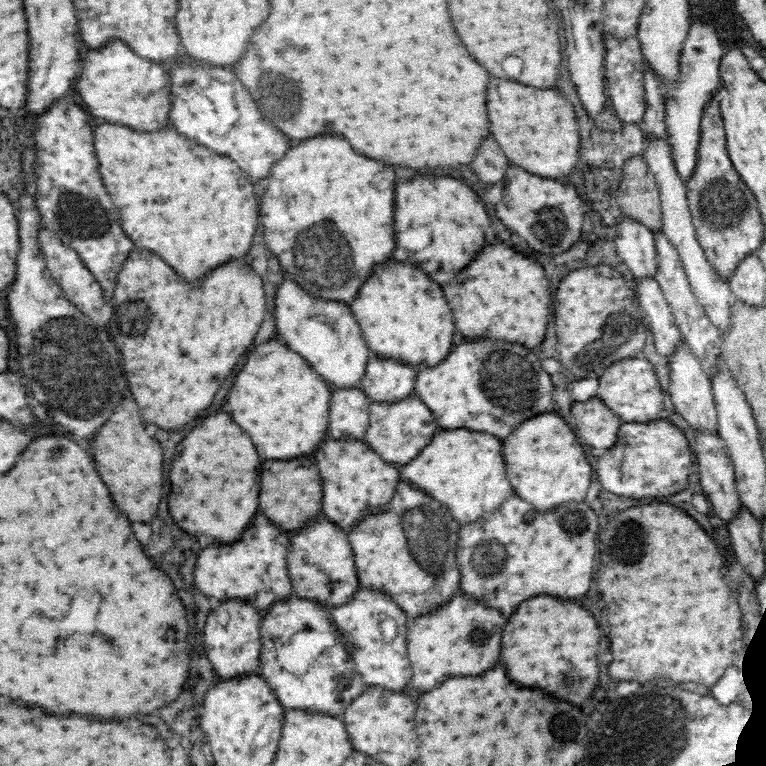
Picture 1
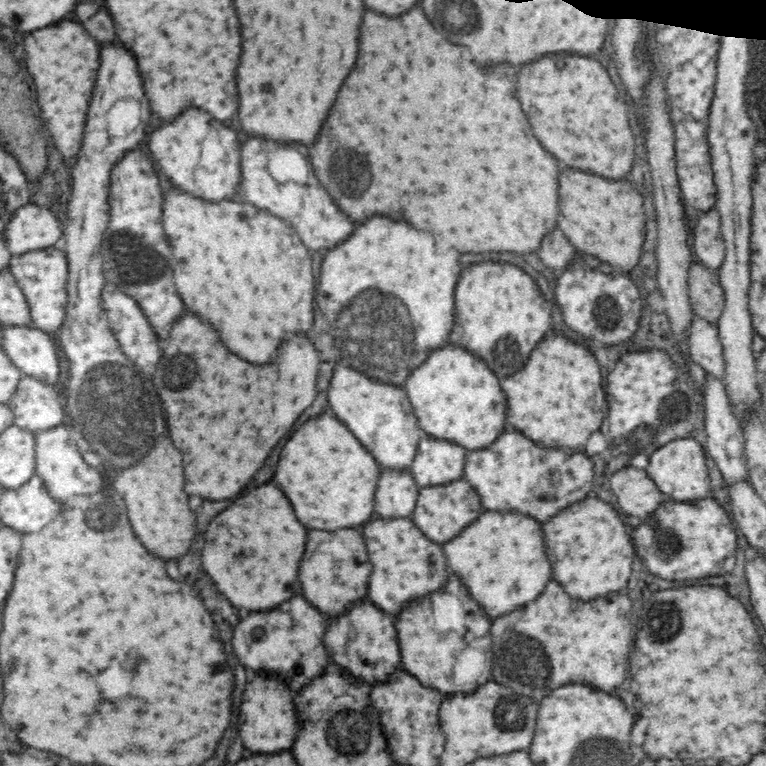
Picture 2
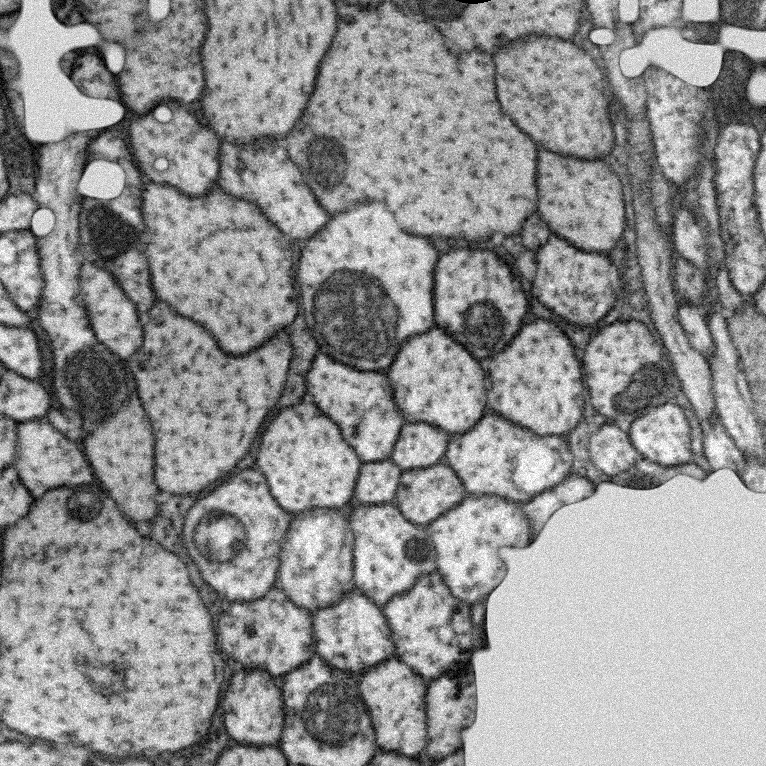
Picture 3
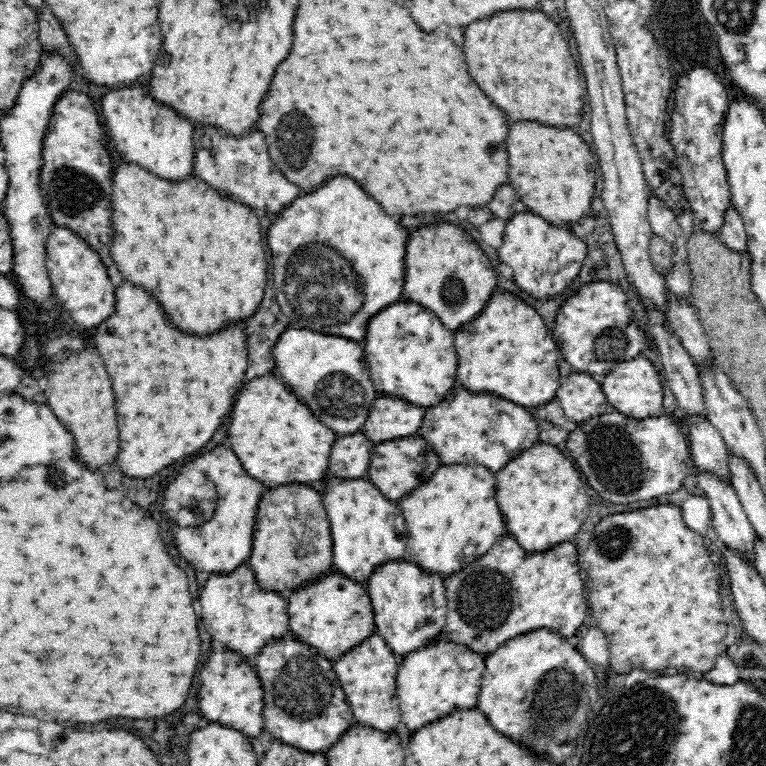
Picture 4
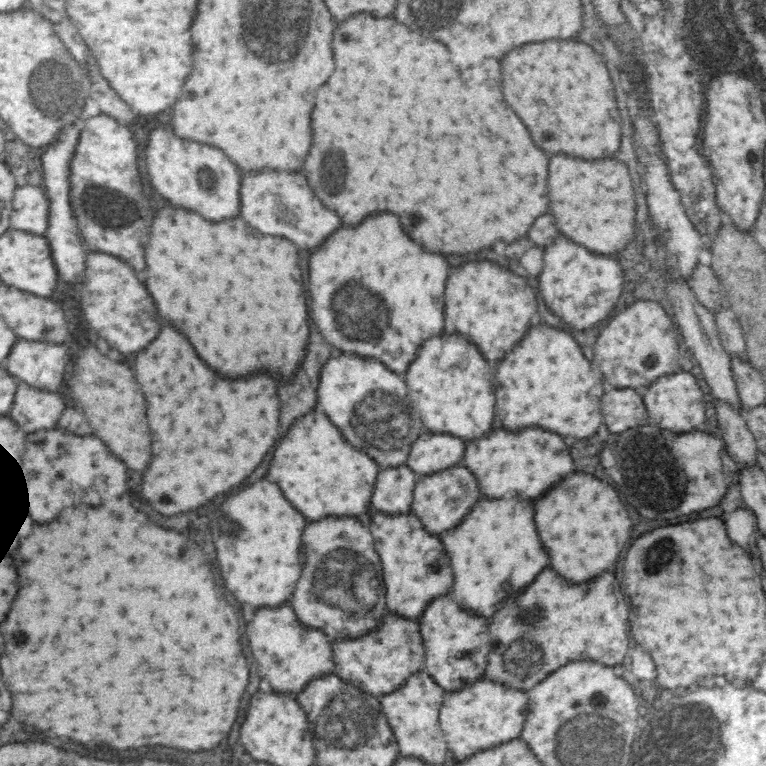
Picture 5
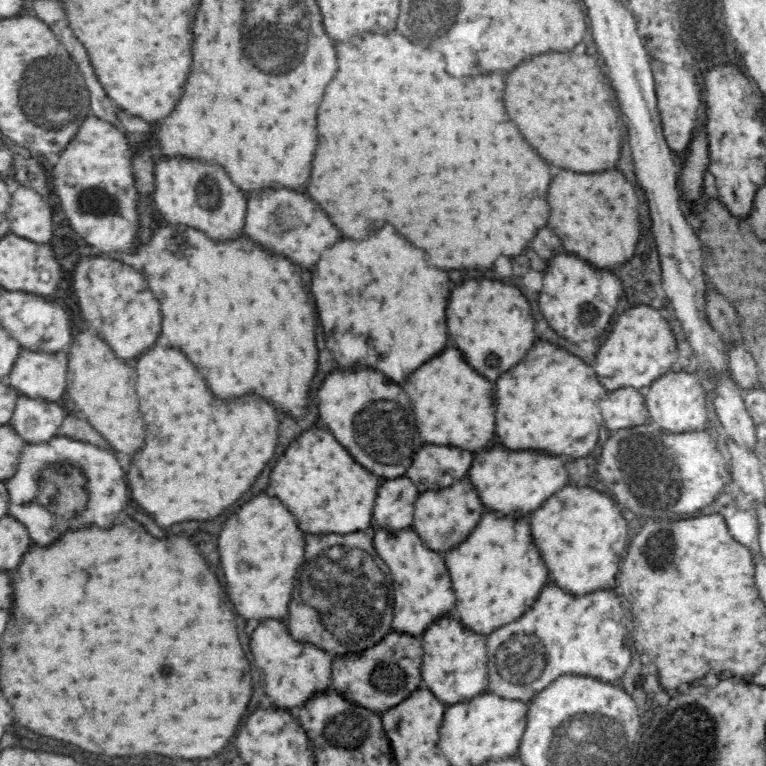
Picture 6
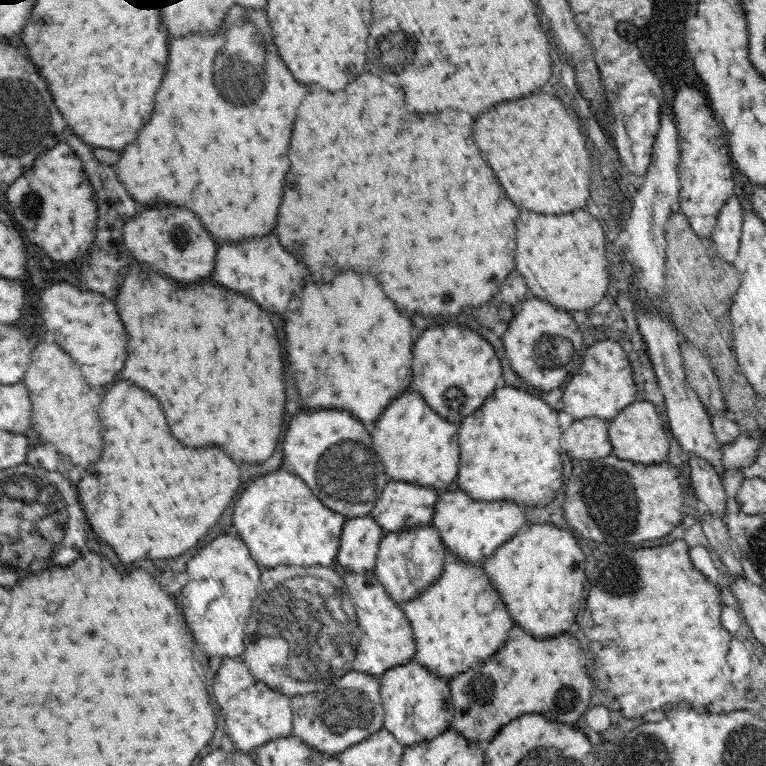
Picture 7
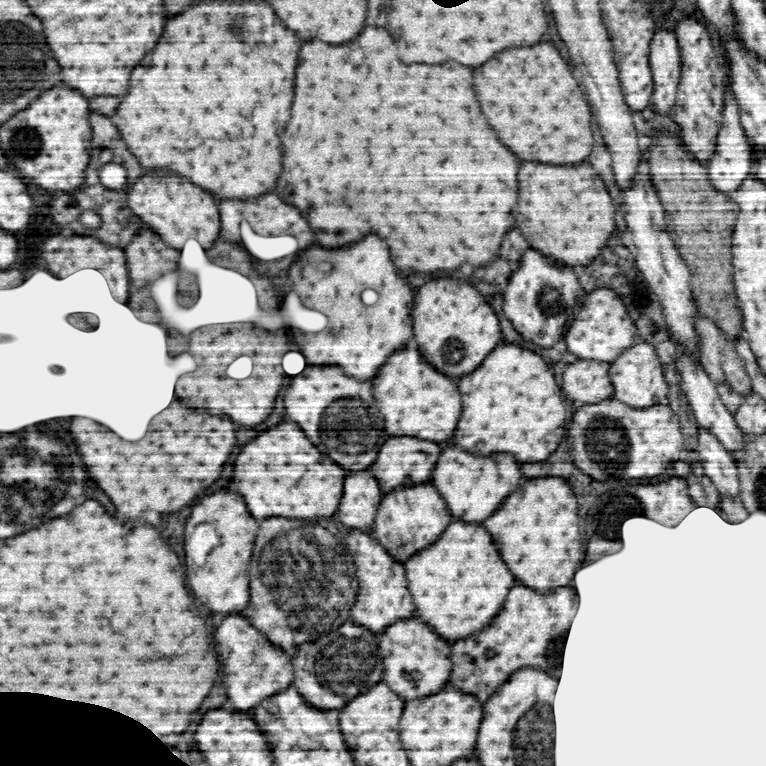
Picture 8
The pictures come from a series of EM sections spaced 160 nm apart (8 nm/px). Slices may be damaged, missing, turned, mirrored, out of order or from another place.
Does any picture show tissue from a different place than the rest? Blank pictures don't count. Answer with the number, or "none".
none

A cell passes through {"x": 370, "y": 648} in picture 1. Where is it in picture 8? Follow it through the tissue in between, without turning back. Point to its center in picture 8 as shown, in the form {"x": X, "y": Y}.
{"x": 370, "y": 723}

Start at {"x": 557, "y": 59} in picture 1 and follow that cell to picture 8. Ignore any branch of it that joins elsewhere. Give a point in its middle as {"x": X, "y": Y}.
{"x": 528, "y": 94}

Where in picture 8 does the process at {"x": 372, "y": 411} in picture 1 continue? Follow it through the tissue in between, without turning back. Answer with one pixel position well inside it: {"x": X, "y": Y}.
{"x": 408, "y": 522}

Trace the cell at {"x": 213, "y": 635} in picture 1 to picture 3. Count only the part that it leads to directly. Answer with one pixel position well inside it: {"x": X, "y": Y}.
{"x": 254, "y": 715}

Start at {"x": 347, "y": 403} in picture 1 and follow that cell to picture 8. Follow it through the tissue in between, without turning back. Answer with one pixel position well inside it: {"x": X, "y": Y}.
{"x": 359, "y": 511}

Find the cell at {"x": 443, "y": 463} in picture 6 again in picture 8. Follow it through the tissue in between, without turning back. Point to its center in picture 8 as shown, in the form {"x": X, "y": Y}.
{"x": 403, "y": 463}

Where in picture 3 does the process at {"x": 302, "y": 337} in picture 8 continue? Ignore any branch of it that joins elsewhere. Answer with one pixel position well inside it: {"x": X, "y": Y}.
{"x": 370, "y": 287}

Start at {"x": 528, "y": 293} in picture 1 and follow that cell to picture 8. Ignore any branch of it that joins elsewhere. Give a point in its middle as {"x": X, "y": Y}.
{"x": 511, "y": 404}

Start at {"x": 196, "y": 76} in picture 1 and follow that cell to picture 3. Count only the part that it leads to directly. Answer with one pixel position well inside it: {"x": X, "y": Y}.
{"x": 271, "y": 181}

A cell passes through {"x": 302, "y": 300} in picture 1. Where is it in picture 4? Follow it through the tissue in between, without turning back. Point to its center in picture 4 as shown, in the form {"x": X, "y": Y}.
{"x": 328, "y": 373}

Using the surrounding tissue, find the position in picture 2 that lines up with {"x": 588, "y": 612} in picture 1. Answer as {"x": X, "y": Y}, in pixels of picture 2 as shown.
{"x": 623, "y": 689}

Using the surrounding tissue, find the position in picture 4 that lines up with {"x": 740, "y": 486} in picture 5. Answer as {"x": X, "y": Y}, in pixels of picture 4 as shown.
{"x": 698, "y": 473}

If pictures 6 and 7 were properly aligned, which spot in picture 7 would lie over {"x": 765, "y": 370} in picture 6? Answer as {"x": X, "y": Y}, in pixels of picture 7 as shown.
{"x": 729, "y": 402}

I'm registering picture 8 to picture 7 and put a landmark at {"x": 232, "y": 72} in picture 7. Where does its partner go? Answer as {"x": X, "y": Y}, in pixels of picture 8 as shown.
{"x": 232, "y": 13}

